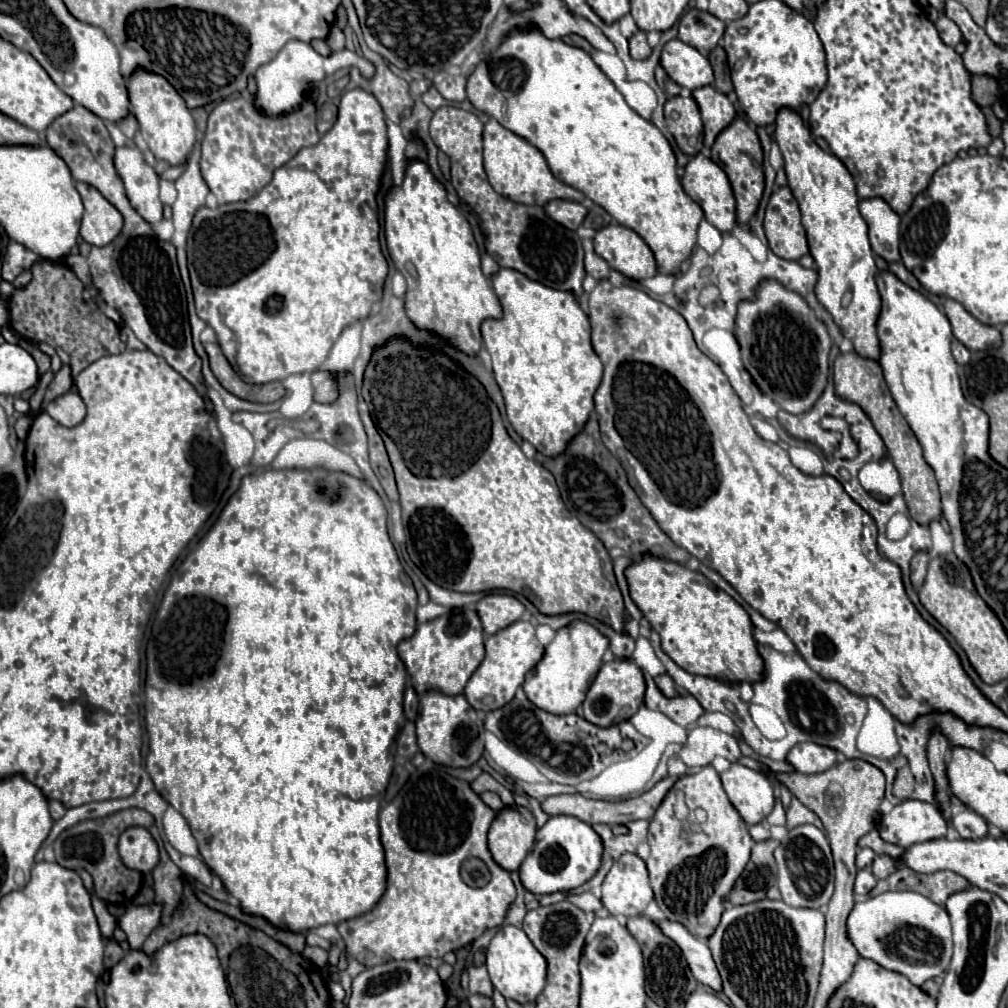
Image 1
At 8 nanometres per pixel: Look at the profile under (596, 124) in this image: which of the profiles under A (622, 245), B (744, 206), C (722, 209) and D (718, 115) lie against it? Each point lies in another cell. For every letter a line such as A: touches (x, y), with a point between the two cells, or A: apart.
A: touches (643, 240)
B: apart
C: touches (691, 197)
D: apart

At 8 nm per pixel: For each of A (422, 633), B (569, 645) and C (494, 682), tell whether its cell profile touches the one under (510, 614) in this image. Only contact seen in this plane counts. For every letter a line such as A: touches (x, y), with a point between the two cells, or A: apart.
A: touches (480, 620)
B: apart
C: touches (502, 628)

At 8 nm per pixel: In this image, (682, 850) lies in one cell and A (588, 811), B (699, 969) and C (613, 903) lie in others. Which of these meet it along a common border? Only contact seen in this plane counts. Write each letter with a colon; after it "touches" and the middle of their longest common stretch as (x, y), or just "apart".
A: touches (662, 799)
B: touches (686, 927)
C: touches (649, 878)

